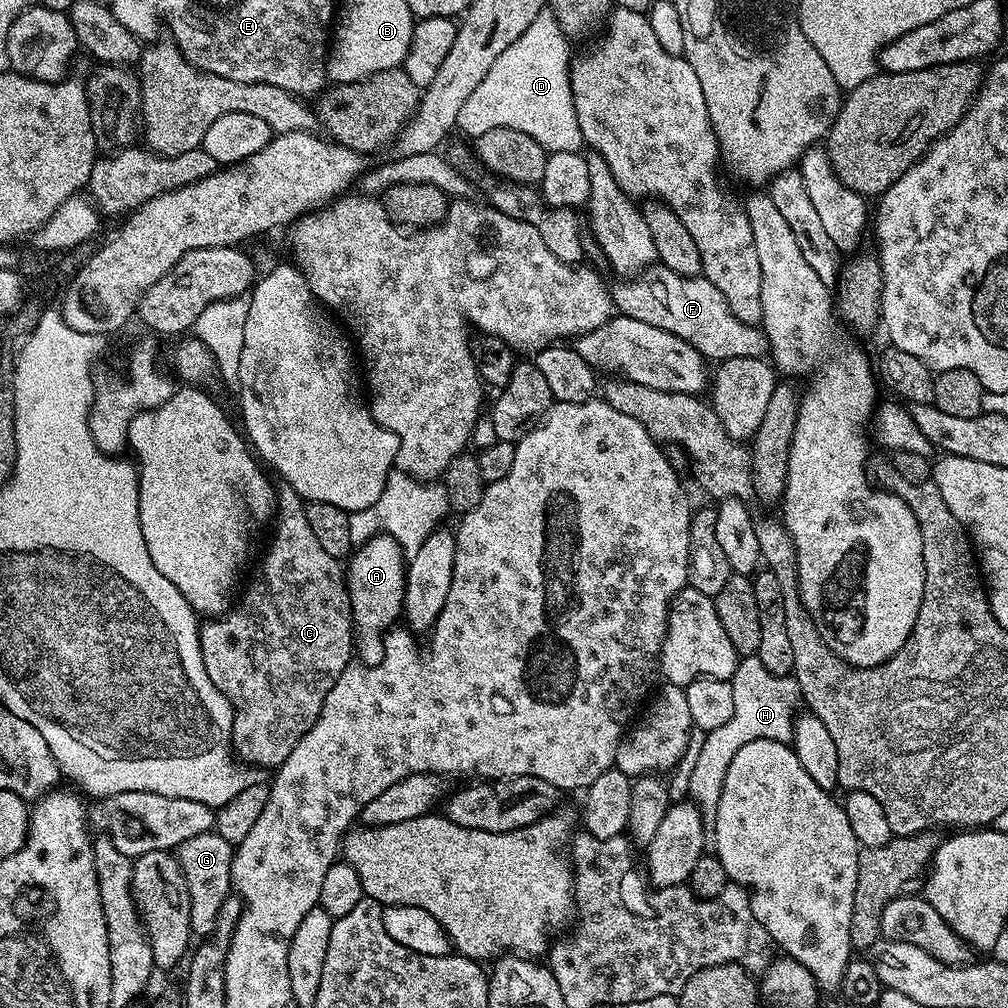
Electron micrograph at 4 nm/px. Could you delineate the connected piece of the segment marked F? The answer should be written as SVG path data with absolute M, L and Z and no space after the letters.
M653 266L616 283L620 284L613 283L610 291L619 315L638 318L638 322L658 326L658 330L666 330L682 338L682 342L690 342L705 361L719 362L747 356L764 358L769 355L763 327L734 318L726 298L722 298L722 290L704 279L703 275L683 276L674 274L674 270L669 268Z

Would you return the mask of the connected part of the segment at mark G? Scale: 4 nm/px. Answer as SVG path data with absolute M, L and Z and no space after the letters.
M215 830L198 834L198 838L190 838L175 849L175 858L182 866L182 874L190 890L190 926L193 937L203 938L212 933L218 922L218 910L222 910L222 902L226 902L232 892L230 866L233 851L233 844L226 842L226 838L222 838Z

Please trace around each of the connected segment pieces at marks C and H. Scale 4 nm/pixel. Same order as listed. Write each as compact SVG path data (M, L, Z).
M276 488L272 541L252 585L224 615L200 624L206 674L232 703L235 755L261 769L275 770L290 758L290 750L318 722L326 694L334 690L334 682L354 660L346 572L337 557L322 550L306 522L304 506L293 488Z
M743 656L737 661L735 672L731 679L731 689L734 690L734 716L723 726L718 729L705 733L704 739L692 764L690 774L688 776L688 792L689 799L696 804L714 804L721 797L722 782L725 780L726 770L729 768L730 760L734 758L734 754L747 744L756 740L776 740L787 743L792 736L792 725L796 704L800 702L800 687L797 680L792 675L776 676L770 674L763 666L762 660L757 656Z

